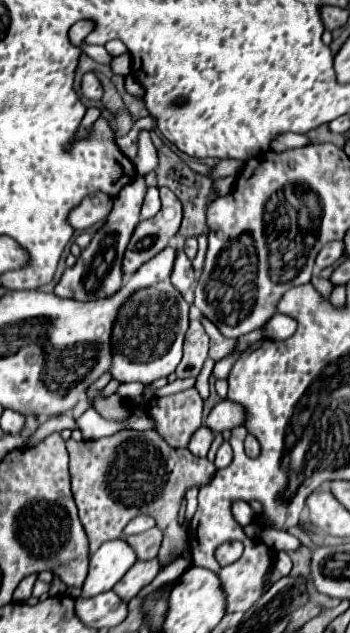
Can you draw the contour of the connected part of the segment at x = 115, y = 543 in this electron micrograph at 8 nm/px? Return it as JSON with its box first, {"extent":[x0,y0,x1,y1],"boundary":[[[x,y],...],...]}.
{"extent":[83,538,137,598],"boundary":[[[117,538],[105,542],[89,562],[89,574],[83,584],[83,598],[97,596],[101,592],[109,592],[123,576],[125,572],[135,564],[137,554],[127,544],[127,540]]]}

